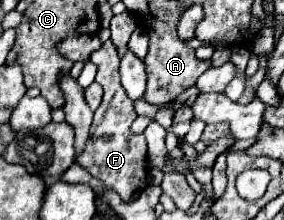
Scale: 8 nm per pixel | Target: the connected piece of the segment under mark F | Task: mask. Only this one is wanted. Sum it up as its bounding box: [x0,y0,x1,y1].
[78,41,148,203]

